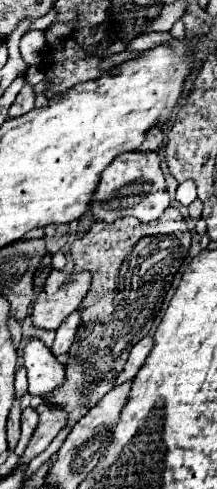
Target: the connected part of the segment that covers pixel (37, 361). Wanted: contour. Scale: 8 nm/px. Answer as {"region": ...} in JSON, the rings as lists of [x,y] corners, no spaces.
{"region":[[[29,338],[21,350],[21,356],[29,378],[29,392],[33,396],[45,396],[63,384],[65,368],[55,360],[43,340]]]}

